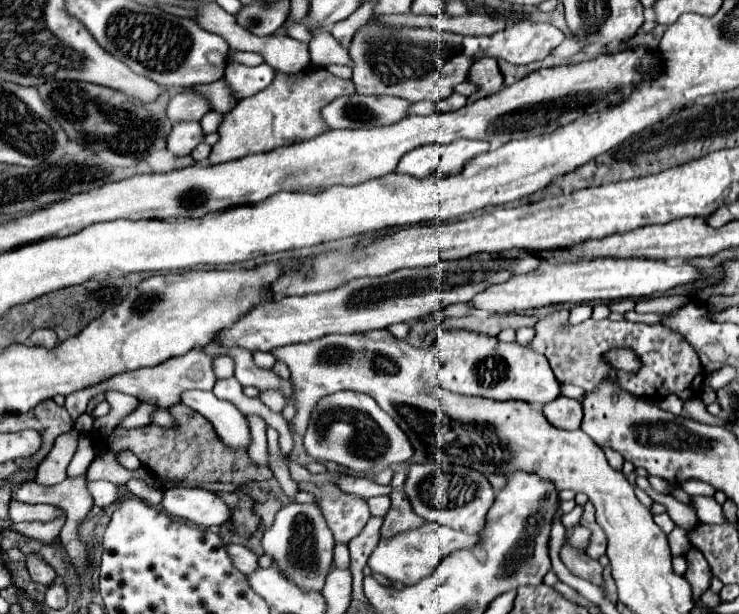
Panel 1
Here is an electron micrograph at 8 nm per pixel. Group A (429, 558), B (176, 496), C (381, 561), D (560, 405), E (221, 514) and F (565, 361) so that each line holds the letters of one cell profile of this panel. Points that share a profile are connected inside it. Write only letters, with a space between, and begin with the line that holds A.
A C
B E
D
F

